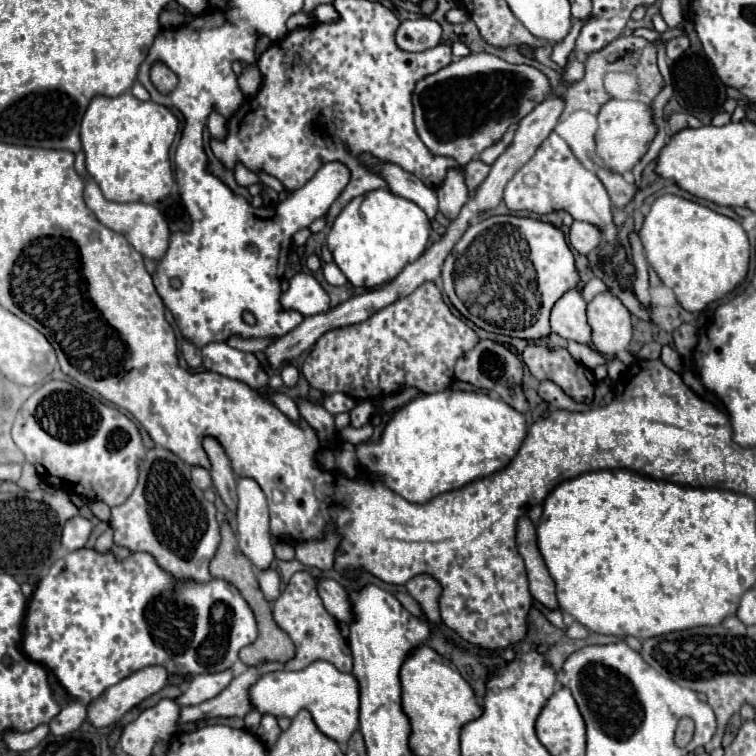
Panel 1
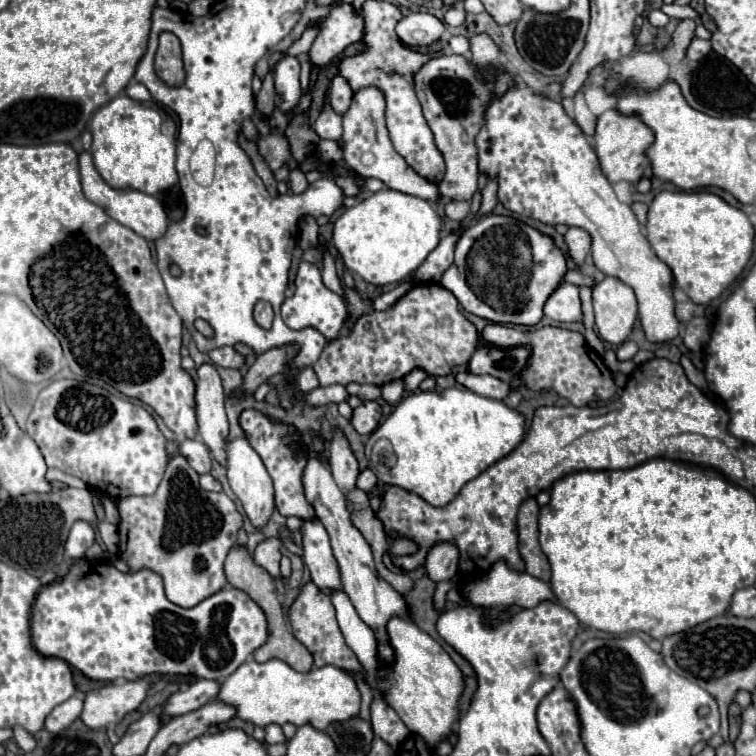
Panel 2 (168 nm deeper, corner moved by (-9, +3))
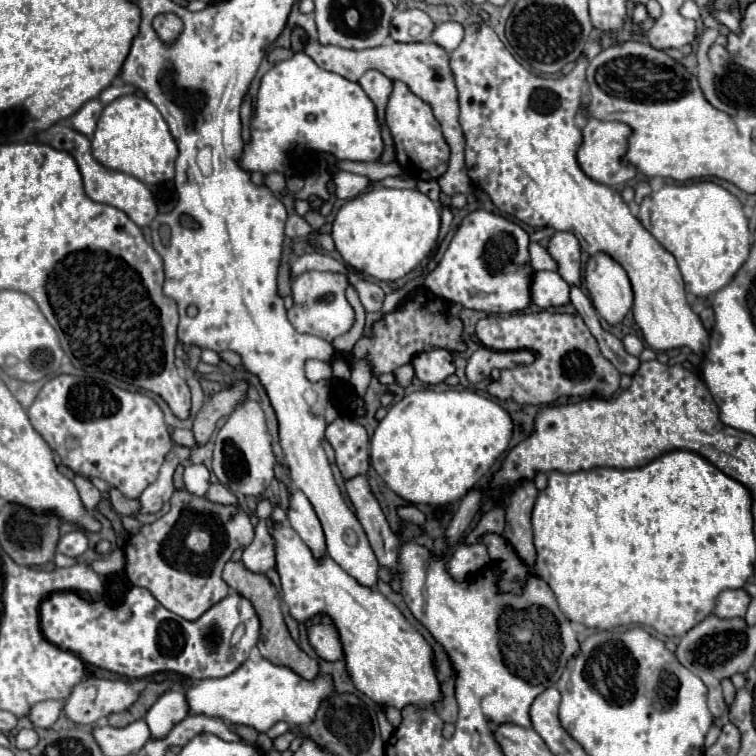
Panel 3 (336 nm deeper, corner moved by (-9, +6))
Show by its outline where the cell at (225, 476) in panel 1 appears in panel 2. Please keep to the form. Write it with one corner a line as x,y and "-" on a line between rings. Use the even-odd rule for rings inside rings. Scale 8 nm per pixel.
203,363
197,369
197,423
199,439
209,447
213,459
225,467
225,447
229,435
229,421
223,407
223,387
215,365

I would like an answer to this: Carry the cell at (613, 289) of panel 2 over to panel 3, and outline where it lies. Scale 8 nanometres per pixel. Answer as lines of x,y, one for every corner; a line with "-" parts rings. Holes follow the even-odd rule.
605,252
593,254
585,264
585,288
601,318
617,324
633,306
627,272

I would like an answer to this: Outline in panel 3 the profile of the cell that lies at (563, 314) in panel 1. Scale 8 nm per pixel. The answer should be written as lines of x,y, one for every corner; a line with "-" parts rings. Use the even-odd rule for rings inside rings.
549,270
533,272
529,290
531,290
531,300
539,308
563,306
569,302
569,284
561,280
557,272
549,272

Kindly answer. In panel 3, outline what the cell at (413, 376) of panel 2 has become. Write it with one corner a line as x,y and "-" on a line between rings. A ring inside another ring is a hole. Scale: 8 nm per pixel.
445,348
417,354
413,358
413,368
415,368
415,376
425,384
441,384
445,382
447,376
455,374
453,356

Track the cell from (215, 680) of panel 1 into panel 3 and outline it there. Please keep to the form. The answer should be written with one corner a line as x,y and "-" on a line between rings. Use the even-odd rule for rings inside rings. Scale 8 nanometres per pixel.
165,692
147,712
145,722
151,730
151,738
165,738
171,728
187,716
187,700
183,692

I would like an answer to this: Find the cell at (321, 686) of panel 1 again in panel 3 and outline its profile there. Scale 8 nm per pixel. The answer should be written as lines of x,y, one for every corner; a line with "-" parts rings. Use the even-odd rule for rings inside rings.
245,660
233,674
229,674
225,678
207,678
207,680
201,680
199,684
187,688
185,698
187,698
189,714
217,716
221,720
227,720
229,724
245,724
245,726
253,726
257,732
267,732
273,724
277,724
281,720
291,726
311,724
321,700
325,696
331,696
331,692
333,692
333,682
329,676
317,676
315,680
309,682
309,680
303,680
293,670
289,670
285,666
275,666
269,660
261,660
261,662

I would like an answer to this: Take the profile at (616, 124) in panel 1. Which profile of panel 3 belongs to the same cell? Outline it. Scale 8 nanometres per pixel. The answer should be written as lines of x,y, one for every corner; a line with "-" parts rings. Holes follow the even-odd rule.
589,118
589,122
583,128
583,142
577,150
577,162
581,166
581,170
595,182
601,182
605,186
617,186
623,182
629,182
631,178
635,178
637,170
633,166
621,164
623,154
627,152
627,138
631,134
631,128
627,124
621,122
603,122
603,120
595,120

